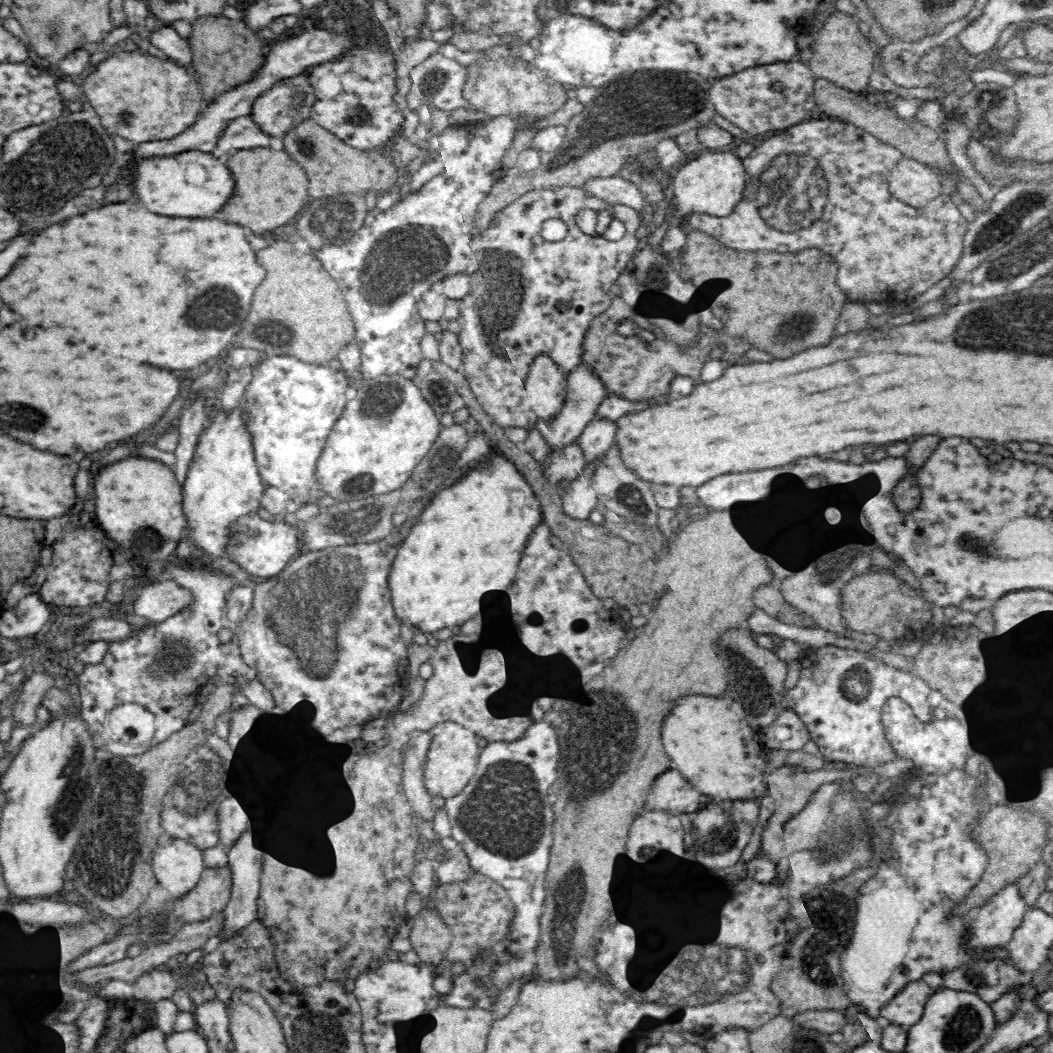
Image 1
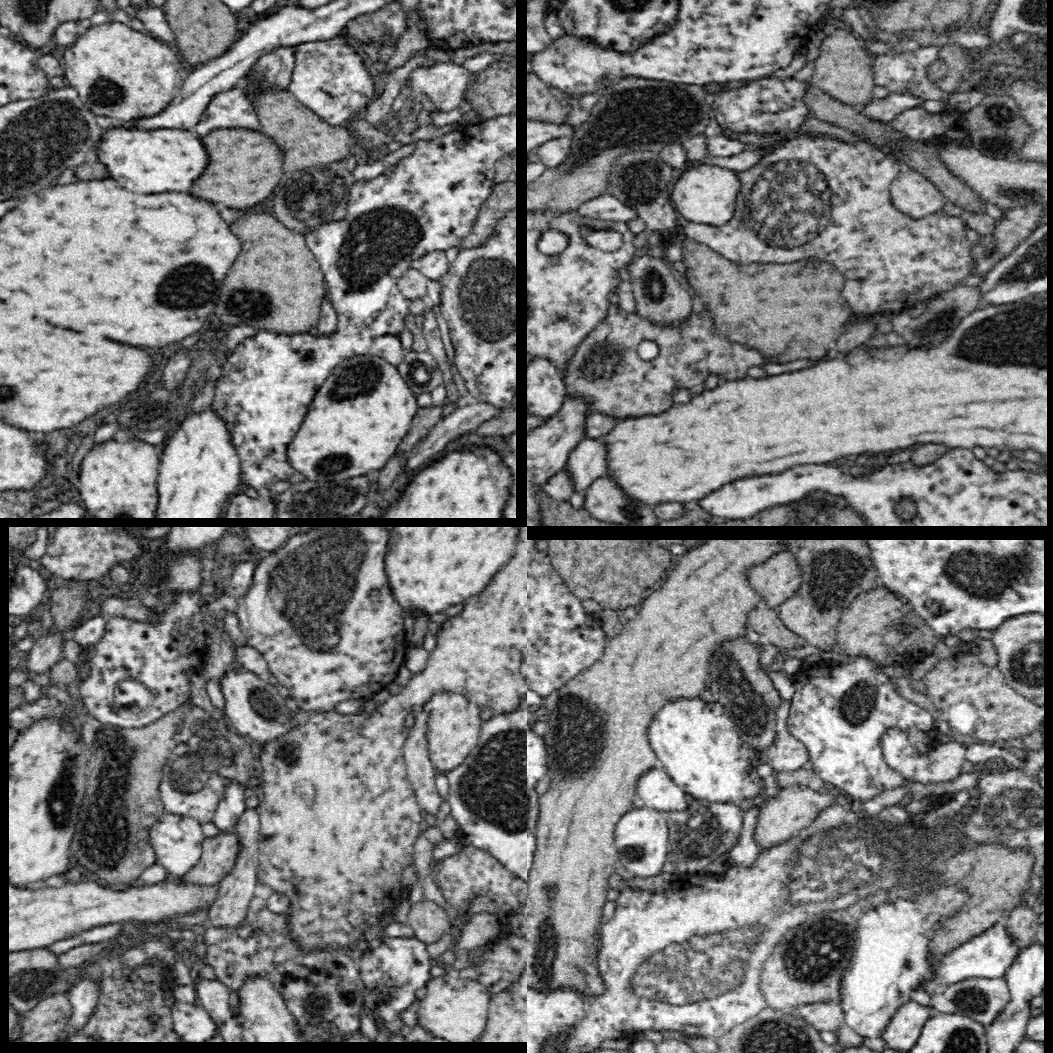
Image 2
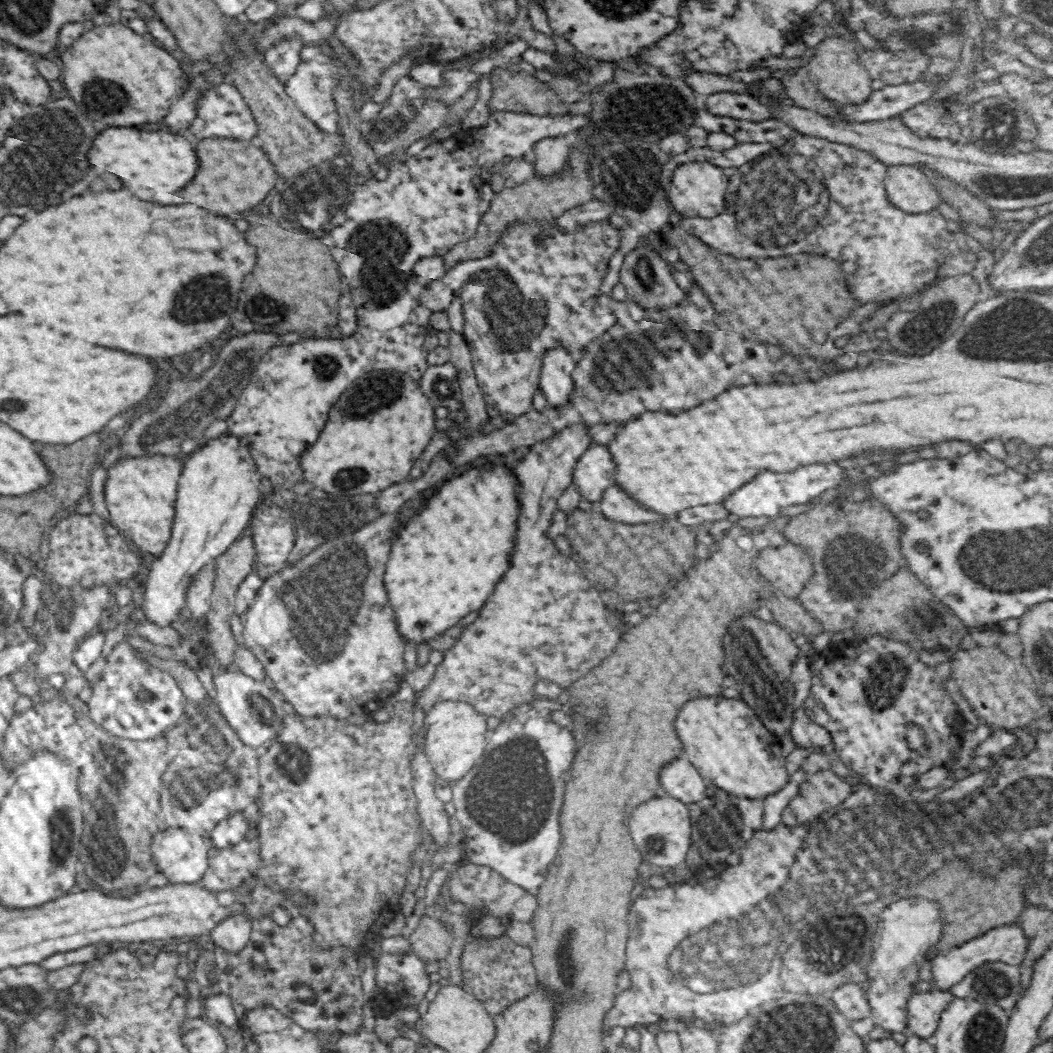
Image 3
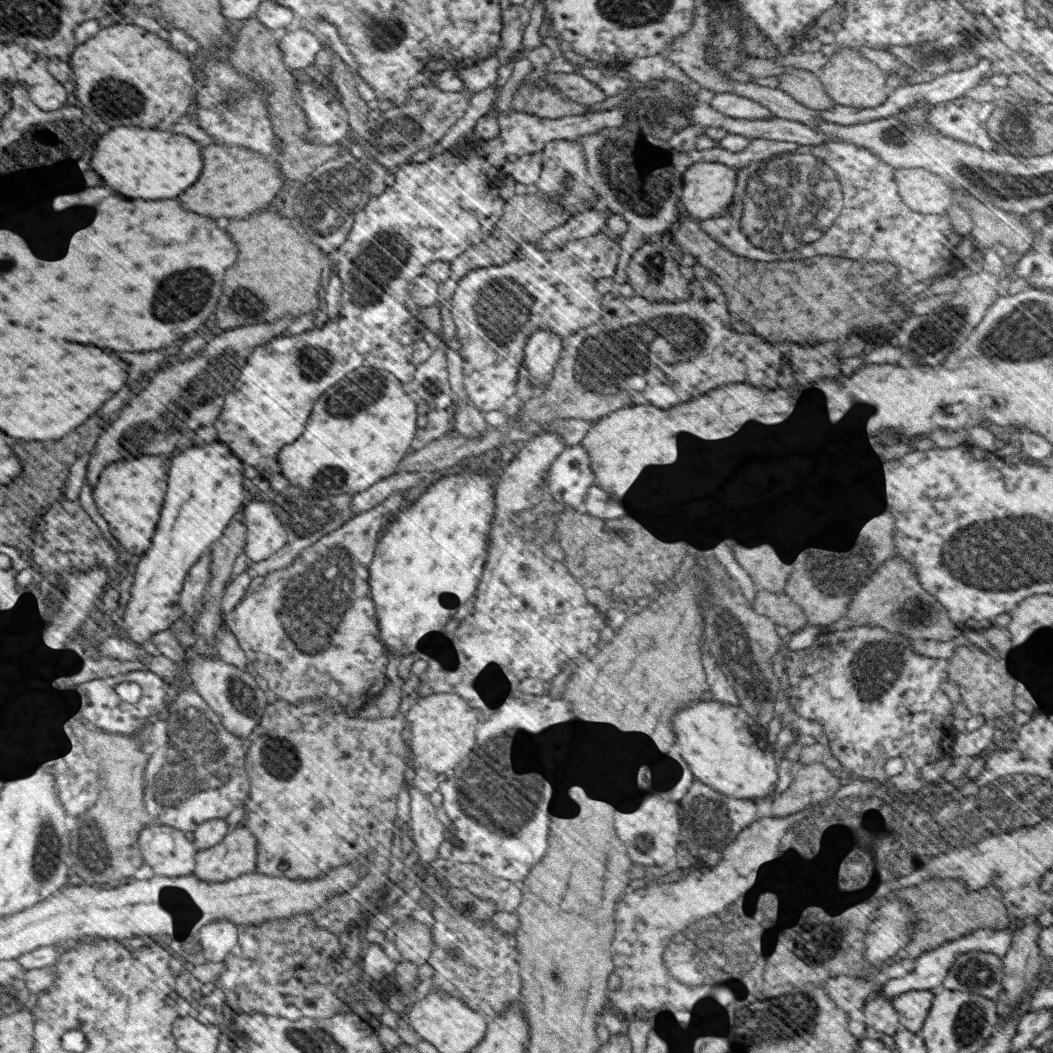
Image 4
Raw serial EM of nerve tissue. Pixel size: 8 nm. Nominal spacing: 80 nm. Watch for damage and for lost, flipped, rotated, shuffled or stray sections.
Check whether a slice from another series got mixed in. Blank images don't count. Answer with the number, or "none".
none

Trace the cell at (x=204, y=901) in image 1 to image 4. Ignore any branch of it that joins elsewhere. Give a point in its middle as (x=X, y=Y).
(x=235, y=857)

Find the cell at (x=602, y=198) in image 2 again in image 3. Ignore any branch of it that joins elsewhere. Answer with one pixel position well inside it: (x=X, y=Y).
(x=595, y=210)

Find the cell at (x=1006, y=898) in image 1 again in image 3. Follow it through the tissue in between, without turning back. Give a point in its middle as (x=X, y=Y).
(x=1009, y=944)

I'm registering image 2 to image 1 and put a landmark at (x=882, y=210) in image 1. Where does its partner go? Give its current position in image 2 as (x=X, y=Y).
(x=882, y=223)

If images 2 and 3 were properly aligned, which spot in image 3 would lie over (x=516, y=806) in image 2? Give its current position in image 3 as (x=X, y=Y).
(x=520, y=820)

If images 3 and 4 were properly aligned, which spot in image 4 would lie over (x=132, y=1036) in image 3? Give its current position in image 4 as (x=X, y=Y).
(x=120, y=1033)

